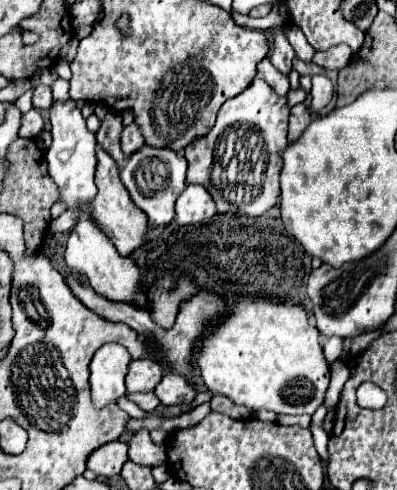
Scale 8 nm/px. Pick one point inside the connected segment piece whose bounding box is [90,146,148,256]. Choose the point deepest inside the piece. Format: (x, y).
(126, 225)

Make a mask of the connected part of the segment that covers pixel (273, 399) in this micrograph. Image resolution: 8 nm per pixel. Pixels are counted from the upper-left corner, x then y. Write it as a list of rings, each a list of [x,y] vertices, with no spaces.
[[[240,298],[240,300],[236,300],[234,306],[230,306],[230,316],[224,318],[220,322],[220,326],[216,326],[210,334],[204,334],[200,344],[202,346],[200,346],[198,366],[200,366],[200,372],[202,372],[204,384],[212,392],[222,394],[222,396],[228,396],[234,404],[242,404],[248,410],[272,410],[272,412],[278,412],[278,414],[310,414],[312,416],[314,410],[324,402],[324,392],[328,390],[328,384],[330,384],[330,368],[328,368],[326,356],[324,356],[322,344],[320,344],[320,332],[318,332],[316,326],[310,324],[308,314],[306,314],[306,310],[302,306],[288,306],[288,304],[274,304],[274,302],[268,302],[268,300]]]

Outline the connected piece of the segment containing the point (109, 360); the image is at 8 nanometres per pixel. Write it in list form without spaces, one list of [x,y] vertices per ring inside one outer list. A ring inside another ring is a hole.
[[[104,344],[90,362],[92,402],[100,410],[126,394],[126,370],[132,356],[122,344]]]

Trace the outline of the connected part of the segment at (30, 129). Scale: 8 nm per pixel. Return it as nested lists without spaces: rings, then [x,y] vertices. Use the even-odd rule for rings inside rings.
[[[32,108],[30,112],[26,112],[22,116],[22,128],[20,128],[20,136],[28,136],[28,138],[34,138],[42,132],[44,128],[44,120],[40,116],[40,112],[36,108]]]

